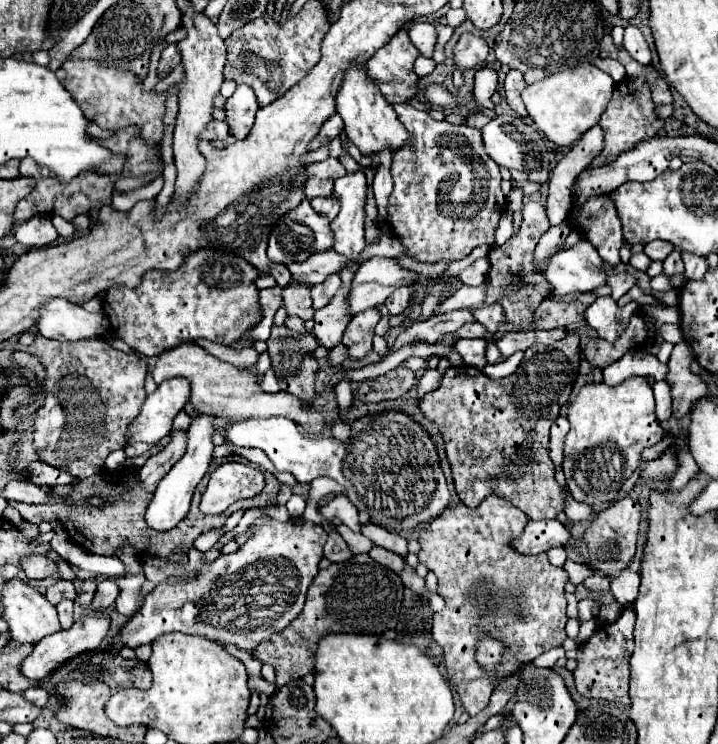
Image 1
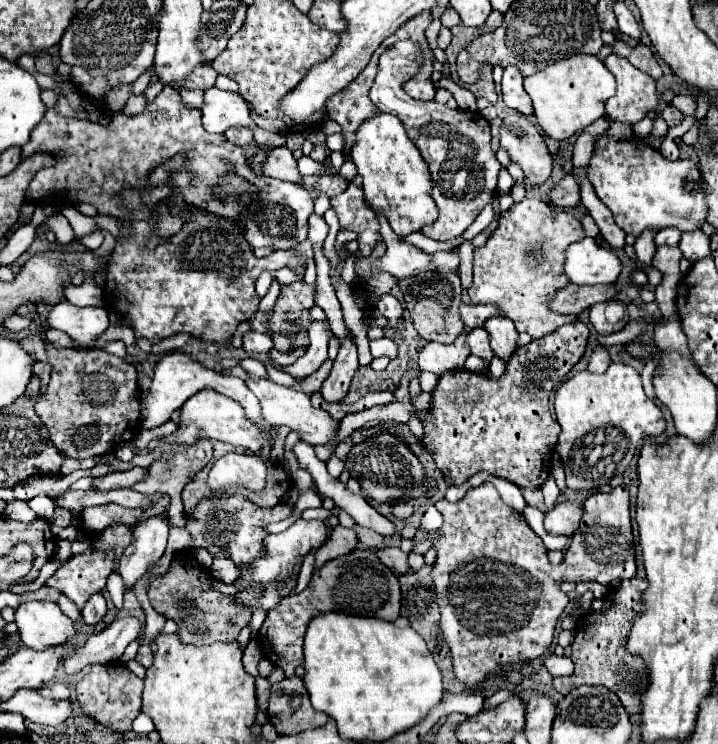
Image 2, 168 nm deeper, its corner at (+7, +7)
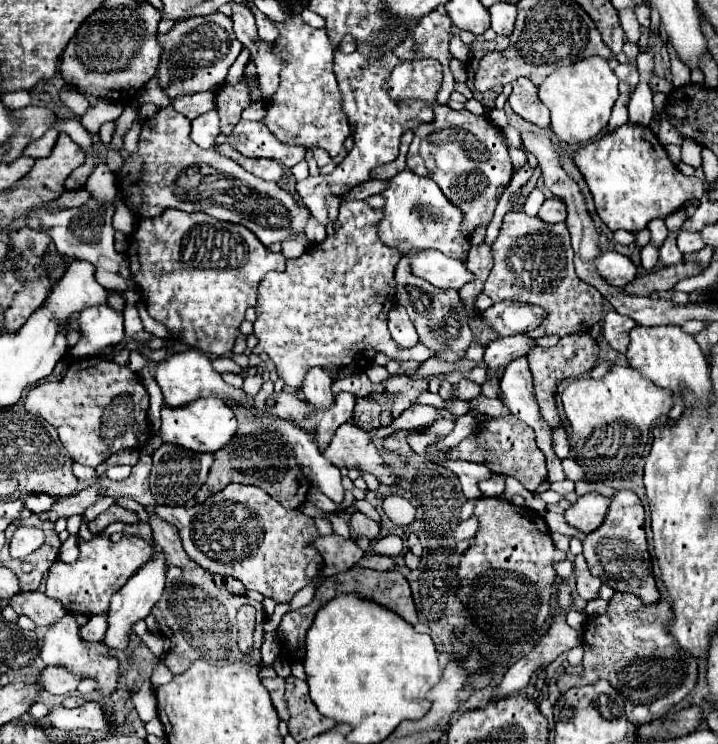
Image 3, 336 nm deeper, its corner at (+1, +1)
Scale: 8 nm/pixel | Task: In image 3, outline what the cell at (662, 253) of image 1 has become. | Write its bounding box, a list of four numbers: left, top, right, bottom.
[678,233,702,253]

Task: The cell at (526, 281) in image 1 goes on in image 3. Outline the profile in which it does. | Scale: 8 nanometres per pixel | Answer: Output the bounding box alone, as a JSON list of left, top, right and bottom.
[484,211,602,335]

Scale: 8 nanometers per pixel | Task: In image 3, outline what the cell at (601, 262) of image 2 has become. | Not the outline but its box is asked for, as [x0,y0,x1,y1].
[594,251,636,287]

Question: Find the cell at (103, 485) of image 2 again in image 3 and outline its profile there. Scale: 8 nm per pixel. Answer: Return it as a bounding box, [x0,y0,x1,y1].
[40,485,102,521]

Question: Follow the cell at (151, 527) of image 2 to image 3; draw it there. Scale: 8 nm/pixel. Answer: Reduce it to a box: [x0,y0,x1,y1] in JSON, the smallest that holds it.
[104,547,166,649]

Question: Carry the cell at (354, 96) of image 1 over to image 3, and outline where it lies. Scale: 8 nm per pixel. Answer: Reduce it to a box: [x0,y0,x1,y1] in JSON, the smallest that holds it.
[378,169,470,259]

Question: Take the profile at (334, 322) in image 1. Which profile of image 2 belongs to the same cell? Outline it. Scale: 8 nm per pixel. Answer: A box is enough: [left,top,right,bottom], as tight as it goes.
[278,321,328,377]

